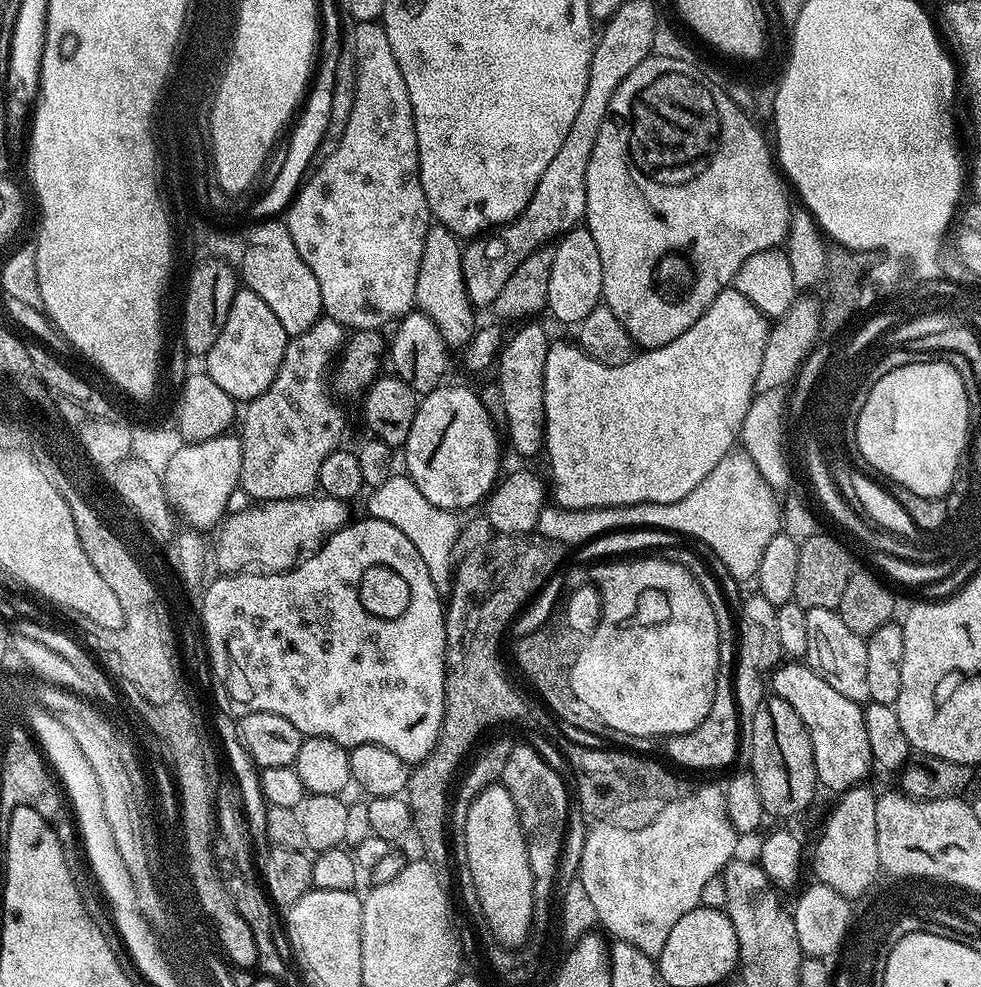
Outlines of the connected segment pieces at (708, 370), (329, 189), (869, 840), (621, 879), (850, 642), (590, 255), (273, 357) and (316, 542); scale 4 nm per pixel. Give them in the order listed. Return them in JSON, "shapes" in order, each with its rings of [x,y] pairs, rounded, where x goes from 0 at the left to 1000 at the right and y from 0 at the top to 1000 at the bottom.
{"shapes":[[[[749,291],[738,292],[728,302],[728,306],[718,315],[716,322],[703,330],[687,347],[683,347],[674,353],[662,353],[645,360],[642,367],[634,371],[618,371],[610,368],[595,358],[594,353],[586,348],[567,349],[560,348],[557,359],[557,371],[555,372],[555,453],[554,457],[559,458],[559,470],[563,473],[563,490],[561,486],[561,503],[568,512],[579,517],[597,517],[598,515],[637,515],[643,511],[686,511],[732,472],[736,464],[747,457],[751,449],[754,433],[760,424],[760,415],[767,410],[769,398],[771,397],[771,384],[773,383],[773,371],[777,369],[777,359],[781,351],[781,342],[785,328],[778,316],[773,315]]],[[[367,22],[363,27],[363,94],[361,95],[361,111],[357,111],[357,124],[353,124],[353,136],[349,136],[349,144],[339,154],[333,155],[326,166],[326,171],[309,183],[301,202],[292,212],[292,226],[296,233],[296,241],[300,241],[300,249],[304,249],[304,257],[308,257],[308,265],[316,270],[320,282],[324,282],[324,294],[328,294],[329,319],[337,321],[355,334],[387,334],[390,328],[403,329],[410,321],[421,315],[426,290],[426,270],[430,265],[430,249],[434,245],[434,237],[438,230],[438,216],[434,197],[428,183],[428,165],[426,164],[426,144],[422,132],[422,120],[418,107],[418,95],[414,95],[414,82],[410,79],[410,71],[406,71],[406,63],[402,63],[402,51],[398,51],[398,39],[393,39],[393,30],[387,22]]],[[[876,794],[855,805],[828,863],[829,889],[835,895],[851,897],[857,904],[877,904],[892,882],[894,805],[885,796]]],[[[733,795],[718,796],[710,801],[708,799],[697,810],[647,810],[633,820],[631,827],[631,831],[624,833],[609,832],[608,839],[600,841],[595,860],[591,863],[595,870],[594,893],[602,916],[609,923],[611,939],[616,939],[615,943],[621,949],[628,948],[624,950],[644,956],[654,963],[654,967],[671,971],[691,930],[715,919],[714,911],[720,894],[733,887],[751,866],[754,849],[744,833],[738,802]]],[[[825,616],[822,619],[822,655],[824,676],[849,699],[875,714],[887,710],[887,694],[883,692],[883,648],[871,642],[862,630],[858,630],[855,619],[850,616]]],[[[598,230],[583,231],[565,247],[558,315],[563,316],[565,323],[586,330],[593,326],[593,322],[597,322],[597,318],[601,318],[601,314],[613,311],[615,299],[614,261],[610,261],[610,249],[606,249],[606,241]]],[[[246,291],[234,310],[234,318],[230,318],[230,330],[226,330],[226,338],[222,347],[212,356],[210,376],[230,399],[234,399],[242,407],[258,405],[267,399],[279,387],[283,379],[283,371],[287,371],[287,359],[292,359],[295,347],[292,334],[287,334],[287,326],[275,315],[275,310],[263,302],[254,292]]],[[[329,501],[305,507],[279,507],[257,514],[261,515],[250,513],[233,522],[229,535],[223,536],[220,571],[225,581],[247,580],[258,573],[269,580],[293,580],[295,575],[302,574],[311,561],[323,559],[331,547],[357,527],[356,512],[352,508]]]]}

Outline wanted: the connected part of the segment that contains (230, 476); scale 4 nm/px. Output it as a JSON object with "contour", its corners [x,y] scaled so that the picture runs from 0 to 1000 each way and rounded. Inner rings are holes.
{"contour":[[[229,440],[210,448],[185,451],[179,459],[172,461],[173,472],[165,478],[171,508],[183,523],[188,522],[189,532],[200,537],[219,536],[220,529],[233,518],[234,505],[245,494],[249,448],[244,441]]]}

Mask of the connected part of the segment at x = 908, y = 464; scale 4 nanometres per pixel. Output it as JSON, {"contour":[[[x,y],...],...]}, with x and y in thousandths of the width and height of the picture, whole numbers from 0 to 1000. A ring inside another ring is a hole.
{"contour":[[[958,363],[917,371],[900,379],[879,417],[875,433],[874,456],[878,458],[880,469],[886,475],[917,488],[919,492],[932,494],[934,501],[955,499],[965,494],[977,458],[977,413],[981,403],[977,380],[972,371]]]}

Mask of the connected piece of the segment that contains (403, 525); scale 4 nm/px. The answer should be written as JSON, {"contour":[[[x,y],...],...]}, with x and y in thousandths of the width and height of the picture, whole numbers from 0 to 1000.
{"contour":[[[401,480],[389,492],[378,495],[374,499],[374,522],[380,527],[398,529],[398,533],[410,537],[418,549],[422,549],[422,557],[430,561],[430,569],[438,578],[438,586],[446,598],[450,606],[456,605],[461,598],[461,585],[463,583],[463,566],[461,558],[465,555],[465,546],[469,543],[469,527],[464,518],[459,515],[448,515],[422,492],[422,488],[415,480]]]}

